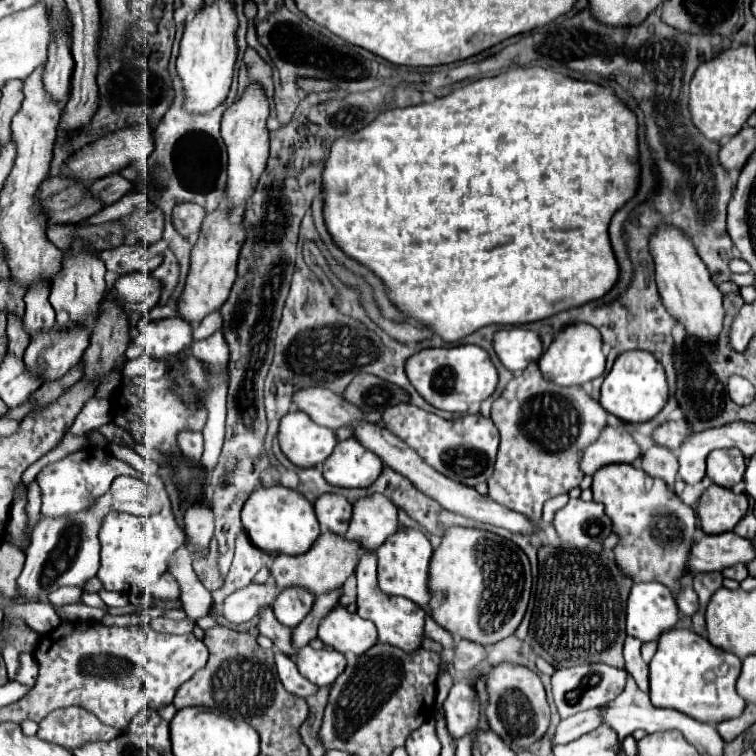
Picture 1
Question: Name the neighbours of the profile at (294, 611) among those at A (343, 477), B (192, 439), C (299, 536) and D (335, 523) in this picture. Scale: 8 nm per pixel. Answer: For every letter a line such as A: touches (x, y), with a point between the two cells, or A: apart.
A: apart
B: apart
C: apart
D: apart

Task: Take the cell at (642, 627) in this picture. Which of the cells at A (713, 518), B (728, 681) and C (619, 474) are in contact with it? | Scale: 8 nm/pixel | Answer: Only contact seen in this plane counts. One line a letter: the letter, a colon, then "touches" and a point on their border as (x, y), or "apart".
A: apart
B: touches (666, 630)
C: touches (659, 583)

